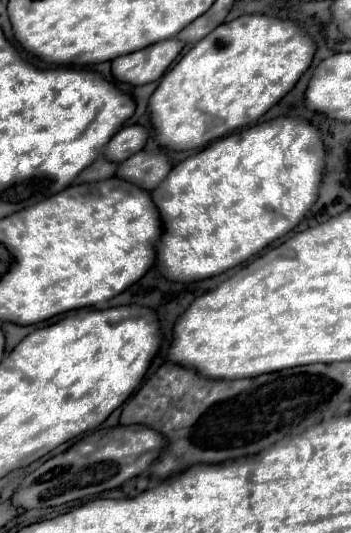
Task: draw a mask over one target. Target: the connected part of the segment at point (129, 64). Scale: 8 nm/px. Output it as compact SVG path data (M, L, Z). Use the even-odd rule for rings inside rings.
M167 39L147 49L139 49L135 53L117 57L111 63L111 73L117 81L123 83L129 81L131 85L145 85L157 81L167 71L167 67L175 61L183 45L185 43L177 39Z

